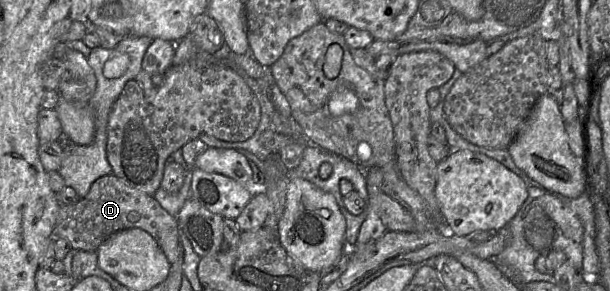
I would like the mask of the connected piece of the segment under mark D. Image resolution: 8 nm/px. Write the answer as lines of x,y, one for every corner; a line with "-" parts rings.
114,174
97,179
88,194
72,205
60,205
53,238
67,239
72,249
97,251
99,246
112,234
132,228
149,233
158,243
170,264
179,255
179,226
161,205
142,191
131,188

